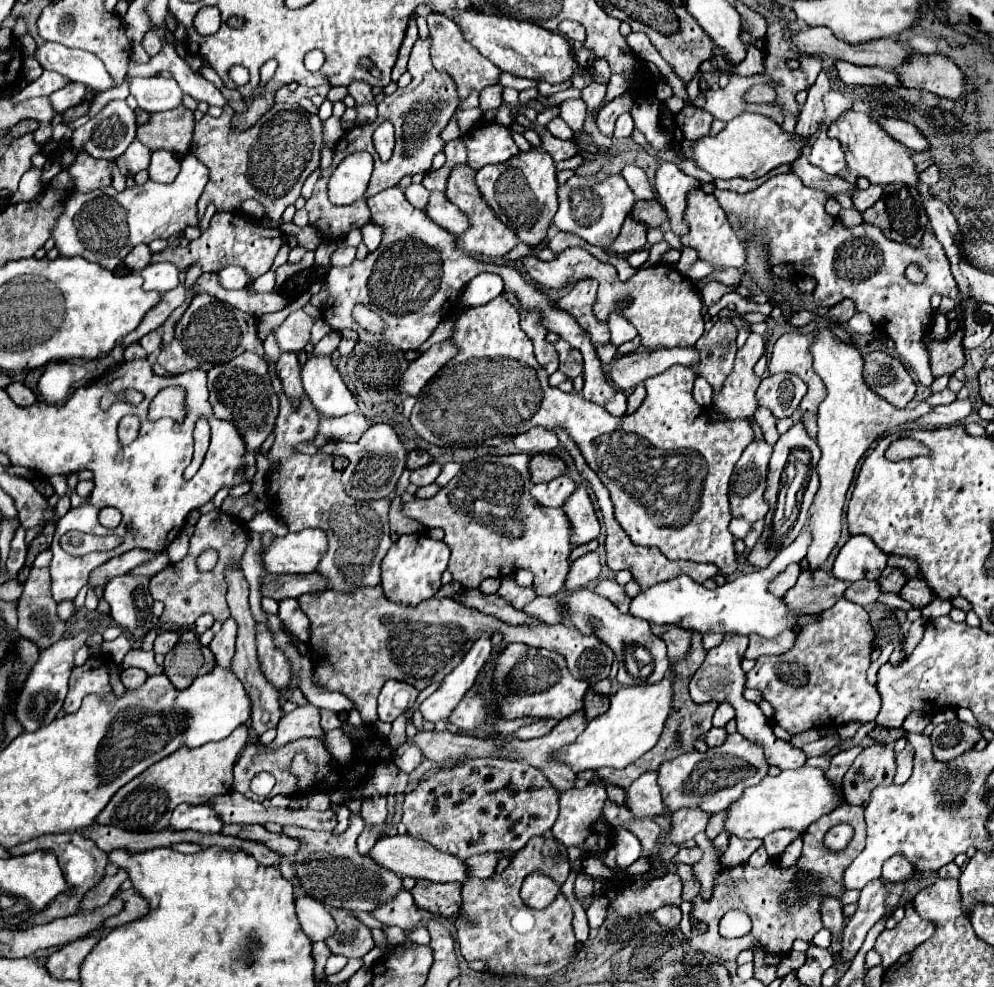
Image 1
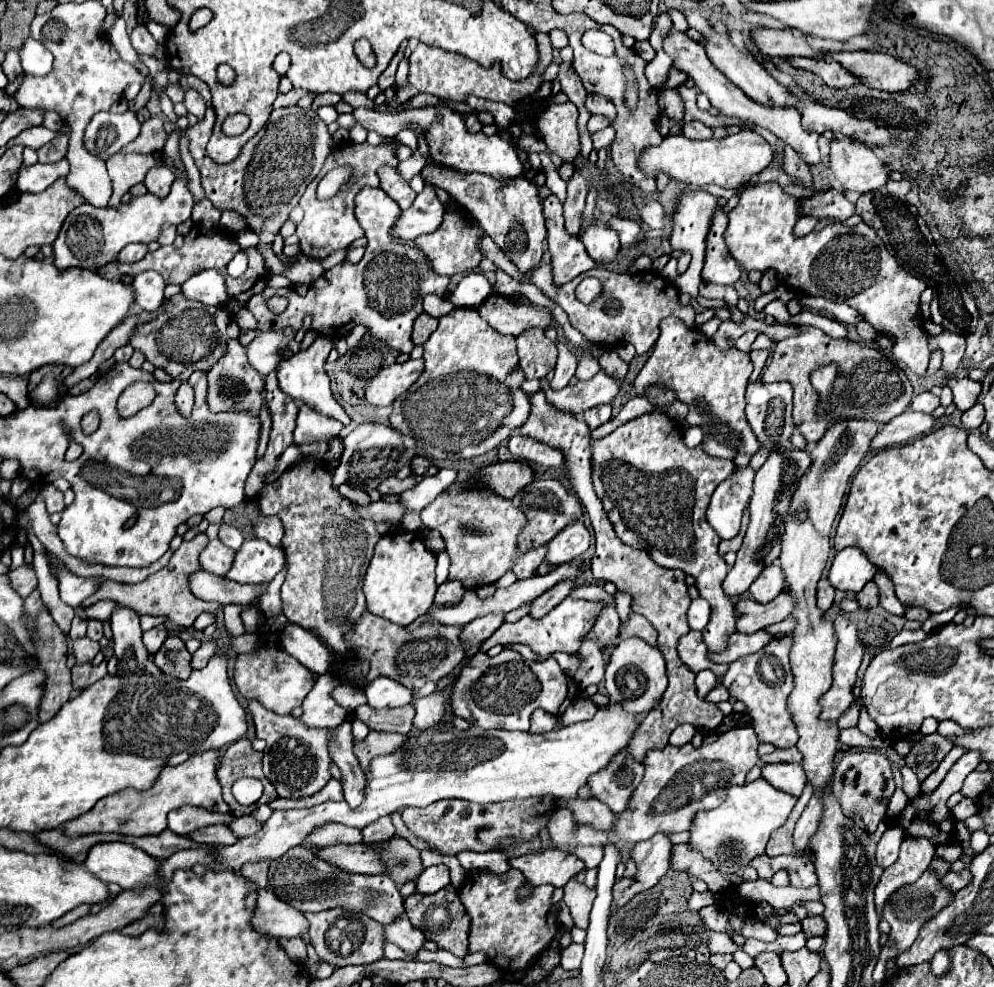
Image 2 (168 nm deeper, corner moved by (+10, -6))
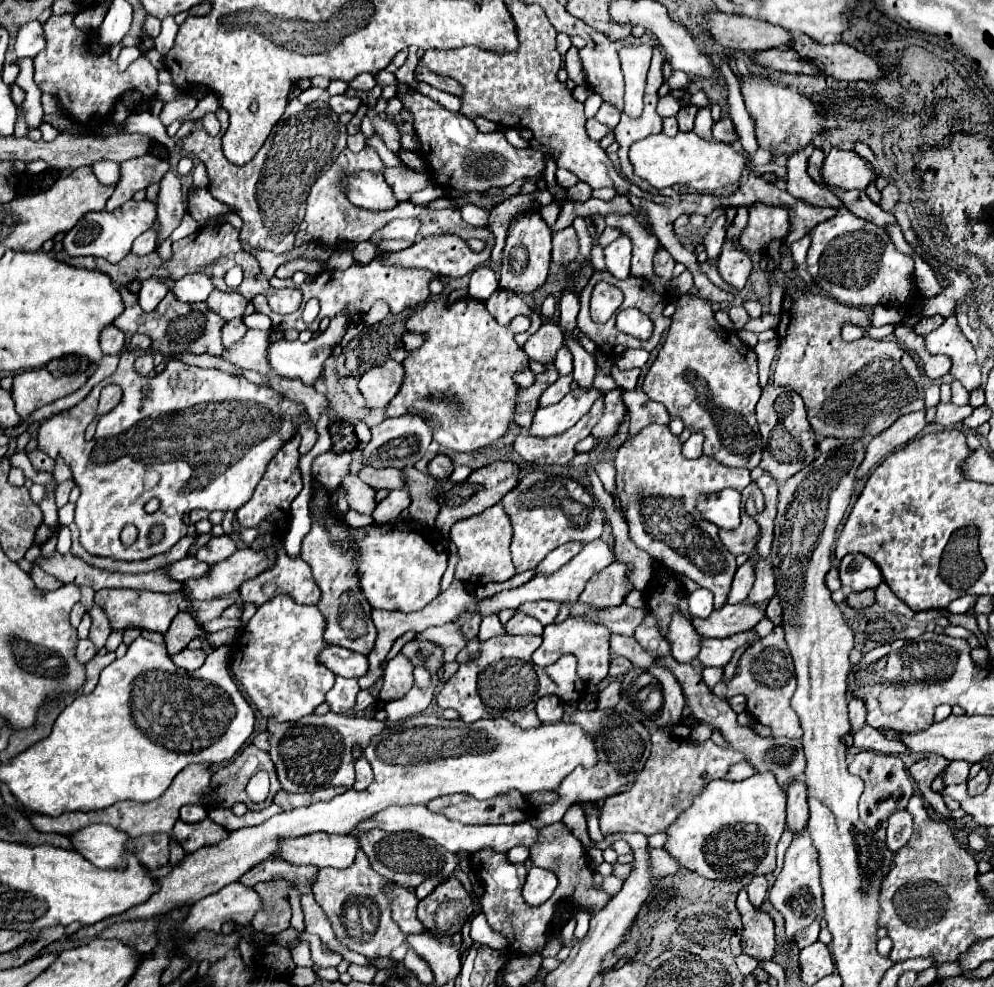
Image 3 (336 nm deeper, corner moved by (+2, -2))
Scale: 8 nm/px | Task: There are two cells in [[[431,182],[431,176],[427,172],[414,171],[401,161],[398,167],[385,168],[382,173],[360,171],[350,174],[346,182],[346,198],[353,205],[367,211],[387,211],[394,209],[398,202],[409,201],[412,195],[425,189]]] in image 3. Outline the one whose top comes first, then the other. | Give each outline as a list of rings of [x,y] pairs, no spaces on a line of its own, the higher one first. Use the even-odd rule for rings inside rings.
[[[402,161],[398,167],[385,168],[382,174],[397,202],[409,201],[412,195],[422,191],[432,182],[427,172],[414,171]]]
[[[371,171],[350,174],[346,182],[346,198],[353,205],[373,212],[394,209],[398,203],[383,174]]]

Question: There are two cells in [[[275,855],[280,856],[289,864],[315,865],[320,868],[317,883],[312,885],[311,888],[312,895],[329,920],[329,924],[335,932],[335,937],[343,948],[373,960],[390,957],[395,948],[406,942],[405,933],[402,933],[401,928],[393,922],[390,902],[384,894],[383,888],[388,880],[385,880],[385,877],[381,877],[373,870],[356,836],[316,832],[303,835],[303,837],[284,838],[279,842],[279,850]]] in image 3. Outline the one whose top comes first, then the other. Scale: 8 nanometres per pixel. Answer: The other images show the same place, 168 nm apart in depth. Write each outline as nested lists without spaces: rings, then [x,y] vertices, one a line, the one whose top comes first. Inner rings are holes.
[[[316,832],[284,838],[275,855],[294,865],[346,868],[353,864],[359,850],[362,850],[361,845],[352,834]]]
[[[359,850],[349,867],[320,868],[317,883],[311,888],[315,902],[329,920],[340,946],[369,960],[390,957],[395,948],[406,942],[405,933],[393,922],[390,902],[383,890],[386,883],[388,880],[373,870],[364,851]]]

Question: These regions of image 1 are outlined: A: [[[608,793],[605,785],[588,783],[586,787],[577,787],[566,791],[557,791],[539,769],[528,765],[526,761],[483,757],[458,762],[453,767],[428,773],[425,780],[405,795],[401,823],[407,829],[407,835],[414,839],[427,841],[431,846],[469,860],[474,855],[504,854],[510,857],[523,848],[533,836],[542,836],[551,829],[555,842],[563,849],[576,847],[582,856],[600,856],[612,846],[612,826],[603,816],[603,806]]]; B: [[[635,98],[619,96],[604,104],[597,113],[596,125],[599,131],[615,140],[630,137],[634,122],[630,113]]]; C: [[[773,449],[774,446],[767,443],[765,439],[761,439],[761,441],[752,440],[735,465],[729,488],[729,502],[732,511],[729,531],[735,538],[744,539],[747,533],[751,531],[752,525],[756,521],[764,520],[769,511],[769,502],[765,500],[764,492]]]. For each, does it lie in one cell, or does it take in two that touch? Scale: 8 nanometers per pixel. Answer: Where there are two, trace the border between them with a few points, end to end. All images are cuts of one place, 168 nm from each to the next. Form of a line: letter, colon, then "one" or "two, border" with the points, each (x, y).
A: two, border (557, 791), (558, 815), (551, 829)
B: two, border (629, 112), (623, 112), (616, 119), (613, 131), (614, 138)
C: one

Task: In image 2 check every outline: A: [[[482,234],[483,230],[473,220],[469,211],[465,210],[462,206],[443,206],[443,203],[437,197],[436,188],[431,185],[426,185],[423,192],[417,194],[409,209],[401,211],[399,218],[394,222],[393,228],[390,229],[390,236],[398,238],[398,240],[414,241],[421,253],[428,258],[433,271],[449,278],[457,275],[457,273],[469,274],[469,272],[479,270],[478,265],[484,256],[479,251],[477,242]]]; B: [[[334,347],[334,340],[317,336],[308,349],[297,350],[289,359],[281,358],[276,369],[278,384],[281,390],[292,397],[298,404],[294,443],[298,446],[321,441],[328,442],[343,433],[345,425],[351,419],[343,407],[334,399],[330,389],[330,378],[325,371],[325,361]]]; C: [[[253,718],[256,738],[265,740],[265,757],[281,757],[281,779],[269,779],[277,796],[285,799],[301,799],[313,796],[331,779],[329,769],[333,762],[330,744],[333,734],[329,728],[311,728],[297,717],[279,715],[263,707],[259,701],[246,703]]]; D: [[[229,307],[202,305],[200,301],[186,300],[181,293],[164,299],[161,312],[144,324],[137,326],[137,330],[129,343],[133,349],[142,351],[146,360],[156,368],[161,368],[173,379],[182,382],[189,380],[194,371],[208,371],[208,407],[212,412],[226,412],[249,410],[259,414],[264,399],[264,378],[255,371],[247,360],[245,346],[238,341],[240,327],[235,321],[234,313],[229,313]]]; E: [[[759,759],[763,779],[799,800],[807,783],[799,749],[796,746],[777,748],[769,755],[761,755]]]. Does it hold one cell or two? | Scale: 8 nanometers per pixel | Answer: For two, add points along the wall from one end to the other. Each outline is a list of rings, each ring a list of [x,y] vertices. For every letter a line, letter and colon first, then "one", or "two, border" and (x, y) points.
A: two, border (447, 207), (444, 210), (440, 224), (435, 229), (429, 233), (419, 235), (413, 240)
B: two, border (297, 403), (302, 401), (309, 404), (320, 412), (332, 416), (343, 426)
C: one
D: two, border (237, 338), (230, 338), (225, 343), (224, 353), (210, 367), (208, 372)
E: two, border (801, 764), (799, 762), (781, 762), (761, 765)

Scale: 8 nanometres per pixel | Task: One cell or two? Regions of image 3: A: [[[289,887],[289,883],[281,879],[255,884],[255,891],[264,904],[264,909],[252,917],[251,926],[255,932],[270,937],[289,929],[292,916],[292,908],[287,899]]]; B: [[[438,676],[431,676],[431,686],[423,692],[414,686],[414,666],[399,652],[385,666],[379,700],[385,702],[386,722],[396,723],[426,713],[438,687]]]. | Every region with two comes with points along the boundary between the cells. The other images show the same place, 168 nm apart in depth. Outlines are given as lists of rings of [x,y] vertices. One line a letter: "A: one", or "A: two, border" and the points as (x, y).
A: one
B: two, border (414, 686), (402, 697), (385, 703)

